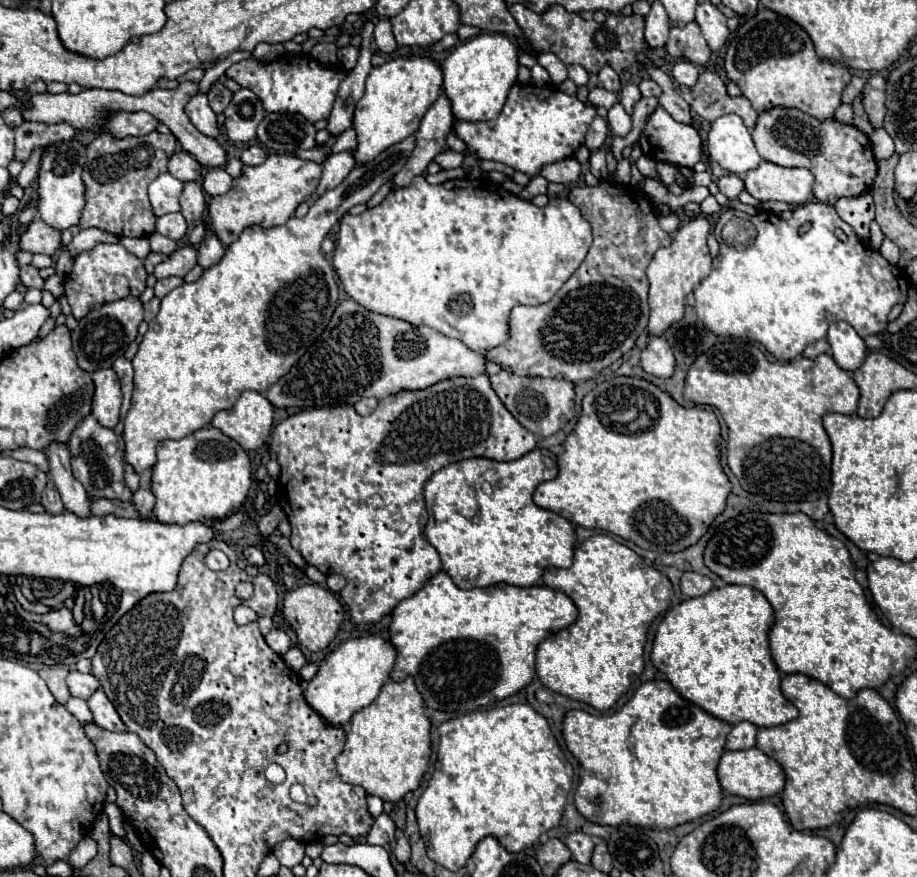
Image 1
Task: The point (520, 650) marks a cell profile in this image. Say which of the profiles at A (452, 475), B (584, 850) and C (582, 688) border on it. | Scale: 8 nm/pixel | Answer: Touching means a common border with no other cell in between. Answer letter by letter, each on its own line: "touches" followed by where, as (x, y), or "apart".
A: touches (485, 587)
B: apart
C: touches (559, 629)

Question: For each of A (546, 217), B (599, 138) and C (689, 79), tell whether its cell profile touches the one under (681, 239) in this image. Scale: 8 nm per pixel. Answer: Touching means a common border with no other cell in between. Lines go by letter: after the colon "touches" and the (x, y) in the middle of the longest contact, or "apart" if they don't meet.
A: apart
B: apart
C: apart

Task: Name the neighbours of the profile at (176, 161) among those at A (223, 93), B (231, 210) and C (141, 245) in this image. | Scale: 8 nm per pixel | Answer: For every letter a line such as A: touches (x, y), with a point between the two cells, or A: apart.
A: apart
B: apart
C: apart

